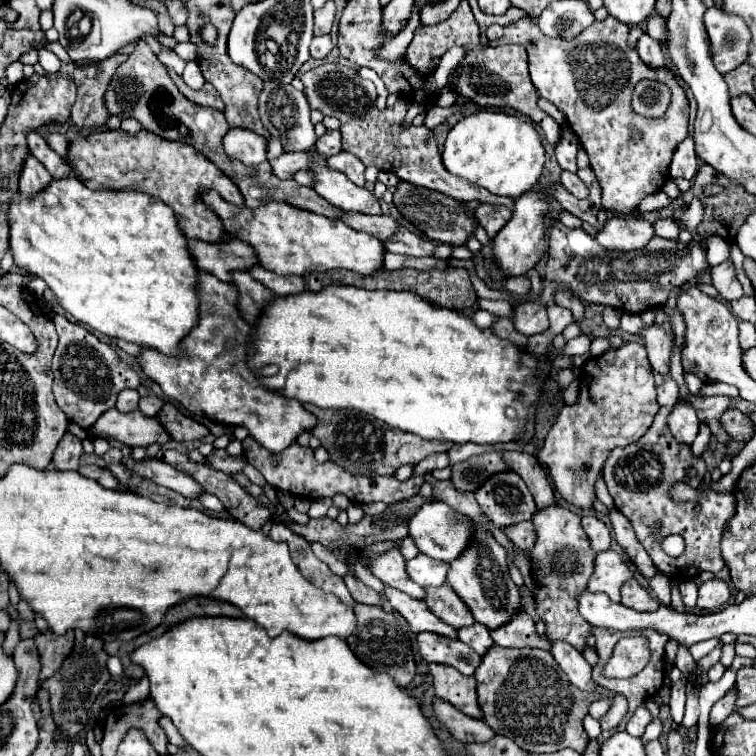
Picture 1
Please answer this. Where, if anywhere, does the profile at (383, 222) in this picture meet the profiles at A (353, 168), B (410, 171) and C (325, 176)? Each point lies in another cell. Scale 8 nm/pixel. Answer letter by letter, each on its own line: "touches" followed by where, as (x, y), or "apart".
A: apart
B: apart
C: touches (362, 212)

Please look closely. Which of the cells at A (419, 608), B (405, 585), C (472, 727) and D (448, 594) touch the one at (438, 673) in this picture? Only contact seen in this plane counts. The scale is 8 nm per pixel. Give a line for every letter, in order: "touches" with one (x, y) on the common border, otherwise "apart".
A: apart
B: apart
C: touches (457, 708)
D: apart

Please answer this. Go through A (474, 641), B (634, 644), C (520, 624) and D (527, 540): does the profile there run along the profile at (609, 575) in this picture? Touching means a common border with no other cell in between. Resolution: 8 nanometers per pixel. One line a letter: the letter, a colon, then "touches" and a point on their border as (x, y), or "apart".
A: apart
B: apart
C: apart
D: apart

